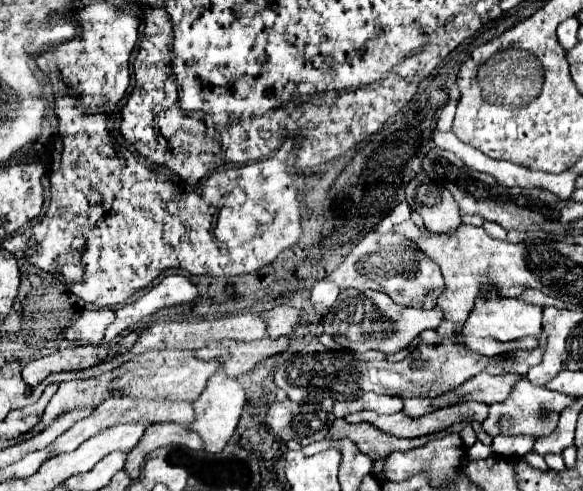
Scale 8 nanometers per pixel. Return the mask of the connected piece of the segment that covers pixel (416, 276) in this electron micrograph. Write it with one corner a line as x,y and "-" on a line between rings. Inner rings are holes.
368,233
344,259
344,263
328,275
340,289
376,289
384,291
398,305
418,307
418,309
434,309
438,297
444,291
444,279
440,275
440,267
428,259
422,251
416,251
414,243
408,239
400,239
396,233

